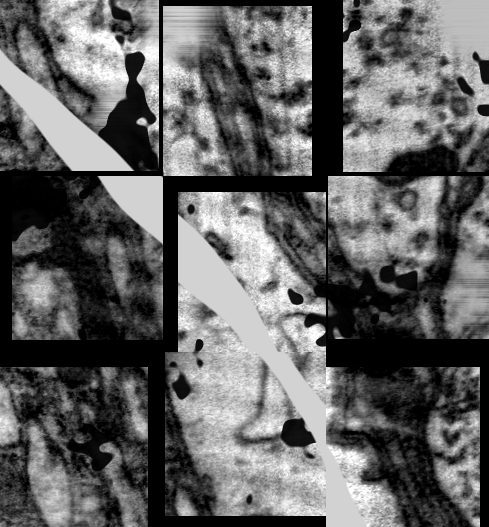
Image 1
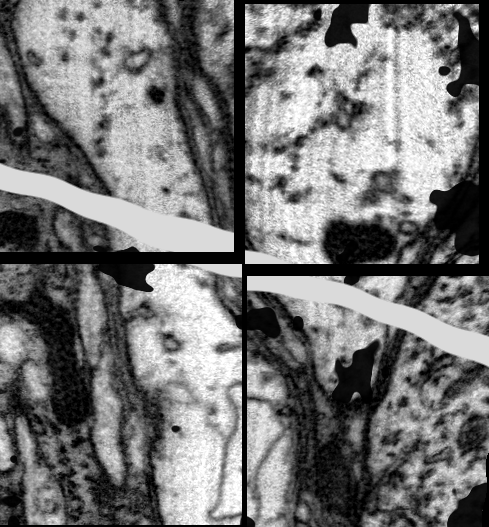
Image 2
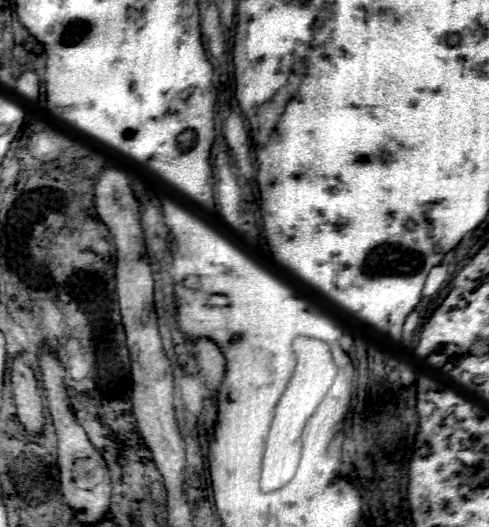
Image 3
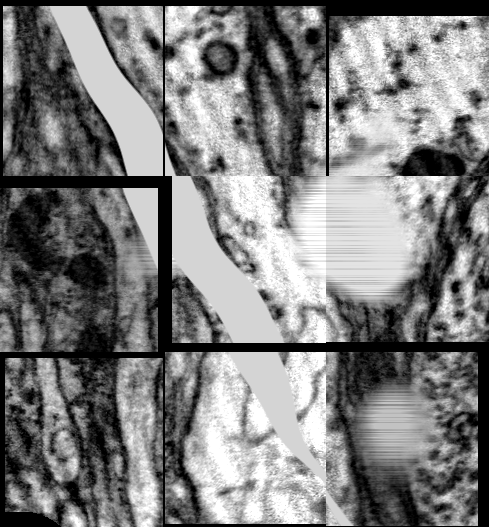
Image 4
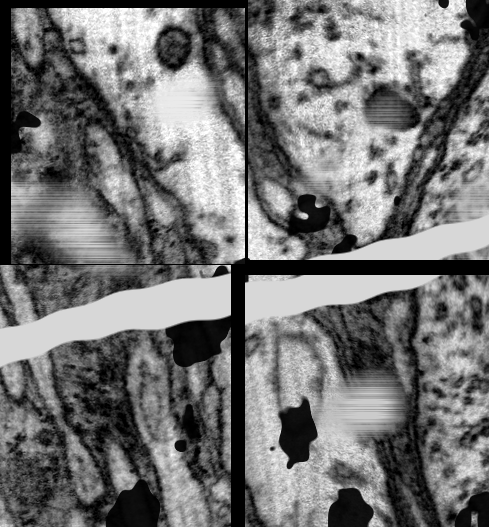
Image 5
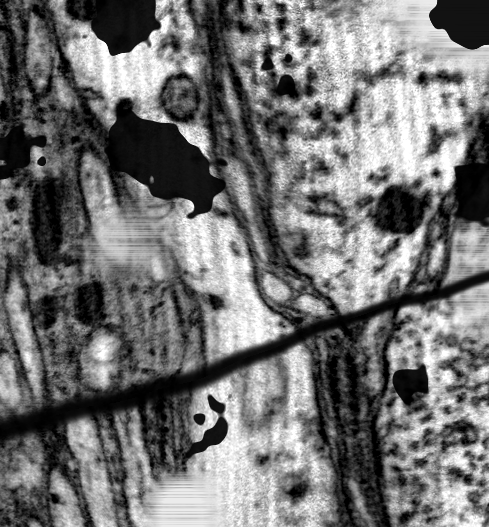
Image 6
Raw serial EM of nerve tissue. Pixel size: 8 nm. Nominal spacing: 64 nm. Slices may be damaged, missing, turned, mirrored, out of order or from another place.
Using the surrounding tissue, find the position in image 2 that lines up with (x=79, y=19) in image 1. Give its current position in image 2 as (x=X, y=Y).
(x=51, y=46)

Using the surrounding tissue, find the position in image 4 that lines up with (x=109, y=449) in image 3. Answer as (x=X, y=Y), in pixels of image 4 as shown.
(x=83, y=419)

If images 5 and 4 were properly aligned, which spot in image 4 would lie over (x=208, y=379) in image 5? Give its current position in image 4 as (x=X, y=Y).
(x=195, y=366)

